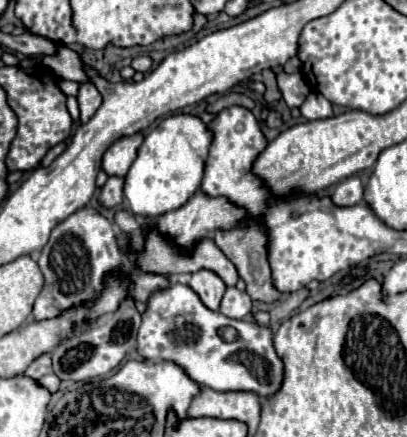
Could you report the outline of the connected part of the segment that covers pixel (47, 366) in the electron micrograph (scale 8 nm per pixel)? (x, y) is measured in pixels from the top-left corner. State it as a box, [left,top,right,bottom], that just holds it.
[25,354,53,380]

